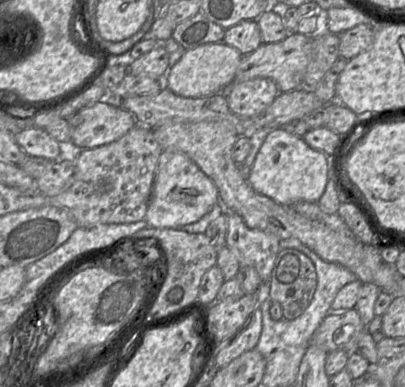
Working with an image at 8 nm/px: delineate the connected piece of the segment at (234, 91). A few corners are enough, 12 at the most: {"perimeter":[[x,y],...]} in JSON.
{"perimeter":[[269,78],[233,82],[225,92],[242,118],[262,113],[280,93]]}

